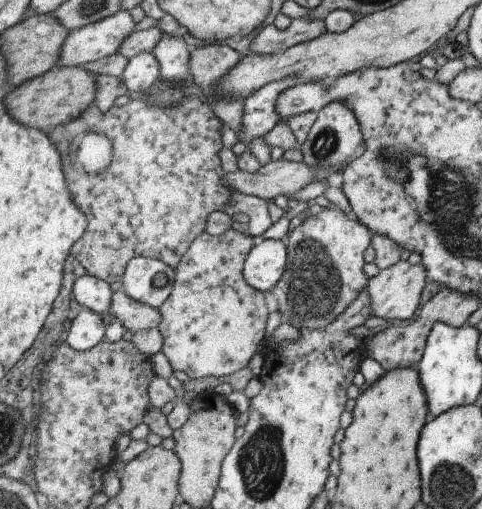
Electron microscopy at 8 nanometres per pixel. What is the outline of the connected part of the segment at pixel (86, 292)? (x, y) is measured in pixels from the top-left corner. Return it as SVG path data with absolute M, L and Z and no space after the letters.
M90 274L78 278L73 290L80 305L100 314L110 311L114 293L109 282Z

